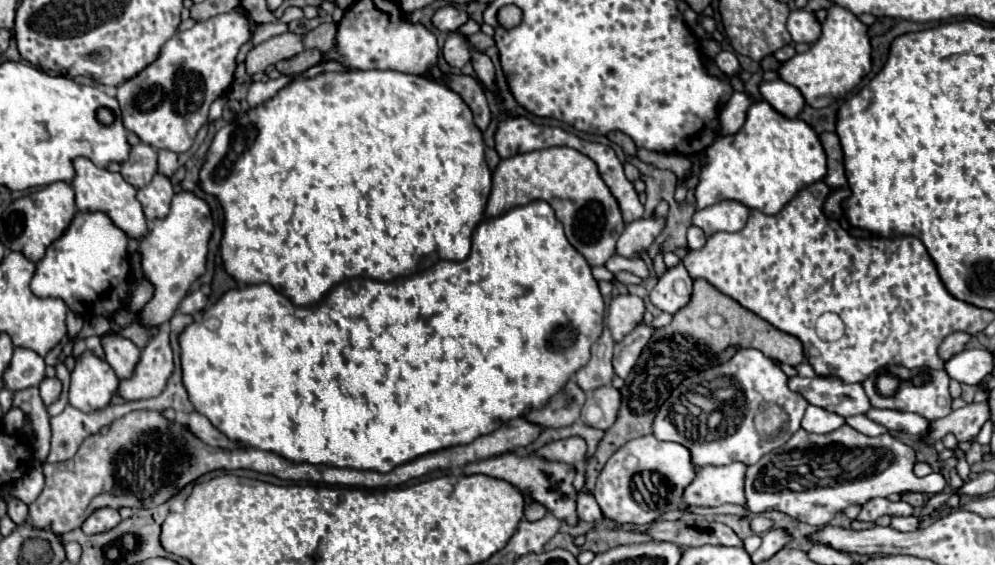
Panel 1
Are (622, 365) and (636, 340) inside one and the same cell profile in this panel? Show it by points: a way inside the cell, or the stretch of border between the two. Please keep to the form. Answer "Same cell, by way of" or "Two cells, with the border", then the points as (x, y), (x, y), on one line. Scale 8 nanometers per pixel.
Same cell, by way of (625, 351)

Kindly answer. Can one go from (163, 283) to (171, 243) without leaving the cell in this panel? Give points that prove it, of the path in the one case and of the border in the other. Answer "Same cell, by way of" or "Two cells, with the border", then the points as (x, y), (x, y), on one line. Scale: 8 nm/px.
Same cell, by way of (168, 259)

